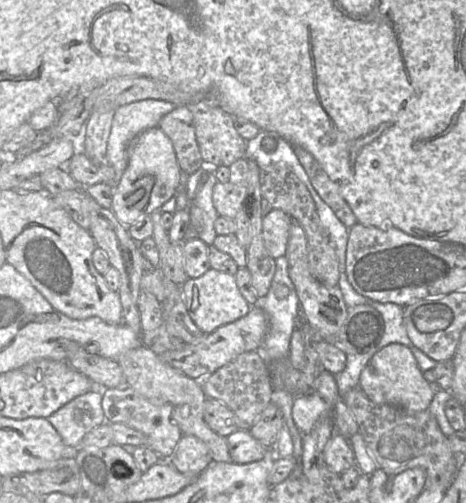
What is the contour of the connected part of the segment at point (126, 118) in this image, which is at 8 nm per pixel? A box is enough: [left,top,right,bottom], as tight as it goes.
[105,99,177,181]

